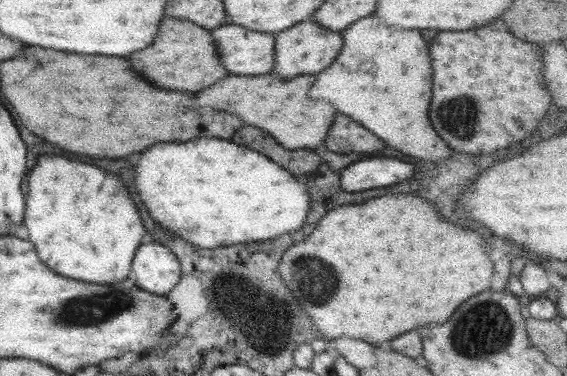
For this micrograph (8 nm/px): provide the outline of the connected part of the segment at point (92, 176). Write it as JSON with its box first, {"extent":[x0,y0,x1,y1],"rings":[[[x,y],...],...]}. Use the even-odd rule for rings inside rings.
{"extent":[23,156,146,284],"rings":[[[40,156],[34,164],[34,168],[28,171],[28,193],[23,208],[23,225],[28,232],[27,240],[34,246],[37,252],[38,258],[57,275],[63,276],[67,279],[74,281],[80,281],[83,283],[92,284],[112,284],[126,279],[130,269],[131,262],[134,258],[136,248],[140,247],[140,240],[142,240],[142,234],[146,232],[144,226],[142,226],[142,220],[138,216],[138,210],[136,206],[130,202],[130,196],[128,196],[128,190],[124,188],[124,184],[120,182],[118,176],[106,172],[106,170],[100,170],[100,168],[94,168],[90,164],[82,164],[82,162],[74,162],[74,160],[66,160],[62,156]]]}

